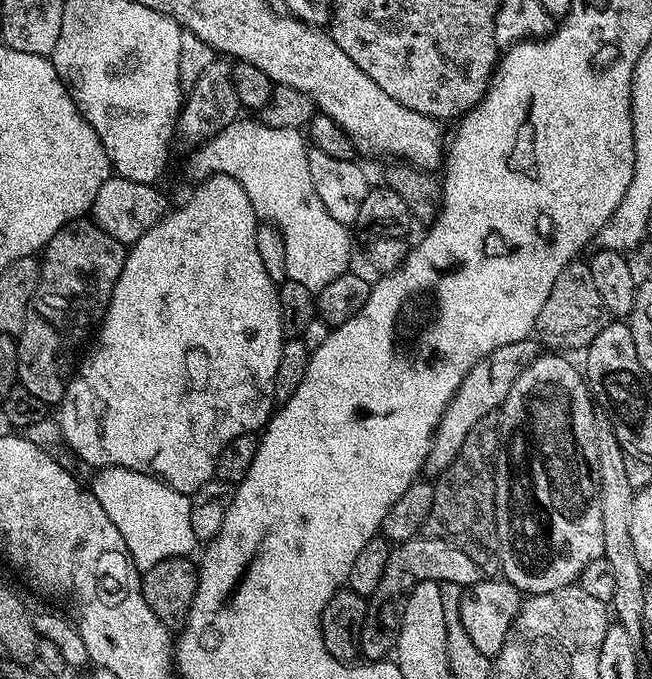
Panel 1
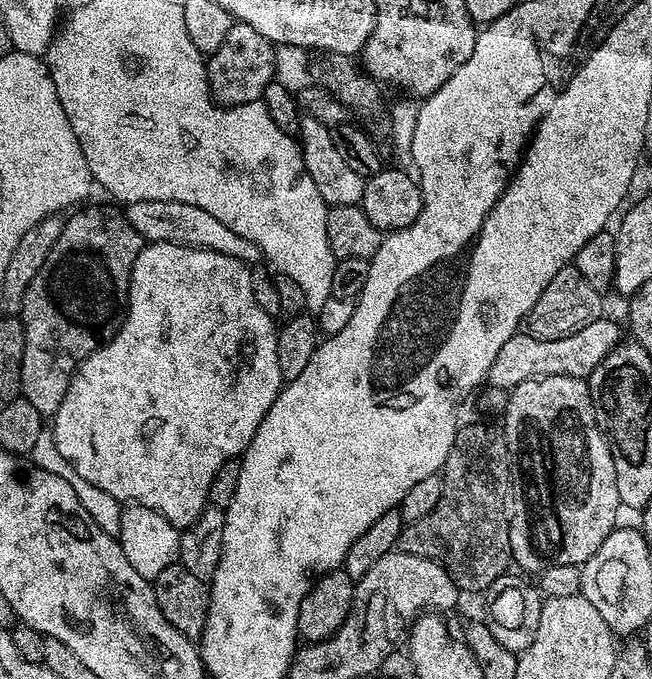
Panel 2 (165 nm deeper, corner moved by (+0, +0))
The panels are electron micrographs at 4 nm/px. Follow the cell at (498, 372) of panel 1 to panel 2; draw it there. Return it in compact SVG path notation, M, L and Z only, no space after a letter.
M609 318L590 322L586 330L557 340L539 340L527 334L517 334L498 350L498 358L490 366L486 380L493 388L511 390L524 380L539 380L546 376L578 376L587 378L617 344L621 343L620 328Z

